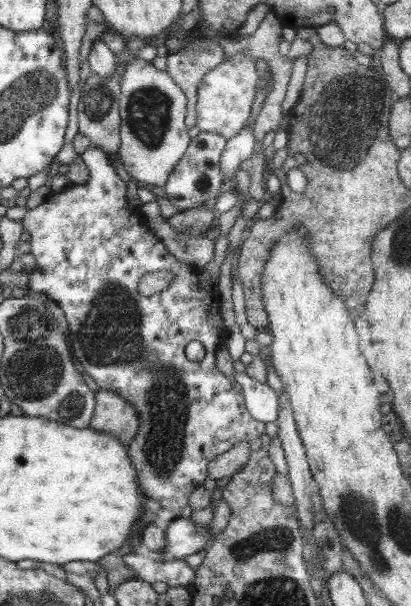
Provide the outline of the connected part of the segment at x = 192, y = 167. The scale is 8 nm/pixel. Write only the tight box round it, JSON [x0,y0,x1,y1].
[164,133,226,211]

